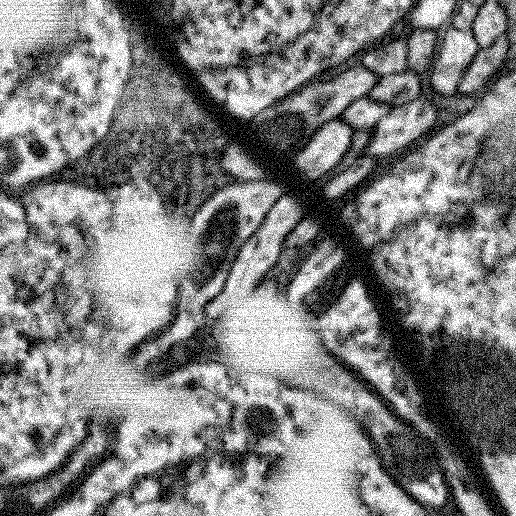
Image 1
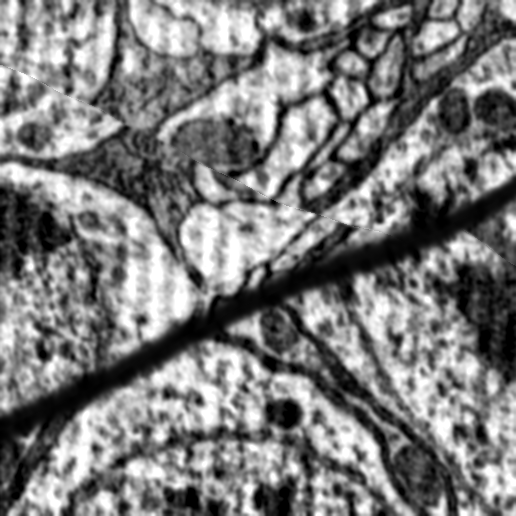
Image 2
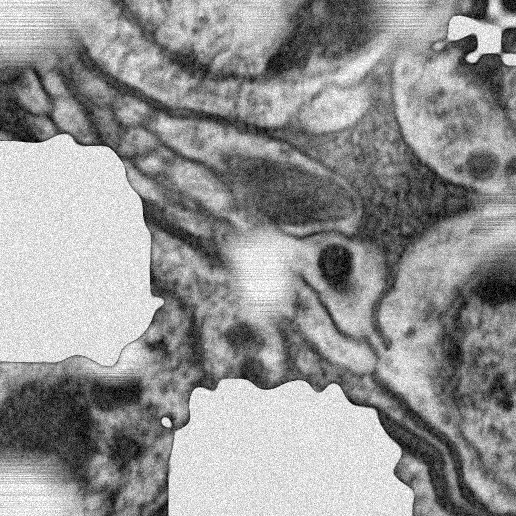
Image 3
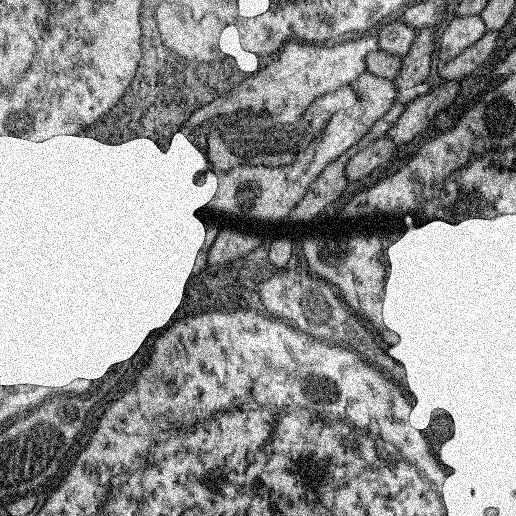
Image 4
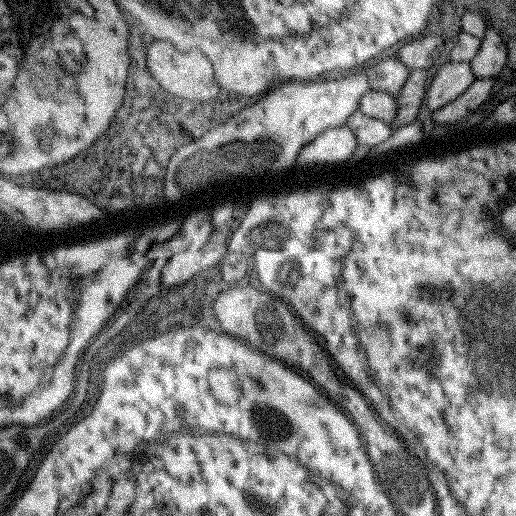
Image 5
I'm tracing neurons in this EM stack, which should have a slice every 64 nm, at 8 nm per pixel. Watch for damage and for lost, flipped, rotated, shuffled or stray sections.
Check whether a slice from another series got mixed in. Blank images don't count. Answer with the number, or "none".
none

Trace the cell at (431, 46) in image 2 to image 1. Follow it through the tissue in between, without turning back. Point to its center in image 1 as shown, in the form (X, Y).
(460, 48)

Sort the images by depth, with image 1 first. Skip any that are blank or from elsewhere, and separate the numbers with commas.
1, 3, 5, 4, 2

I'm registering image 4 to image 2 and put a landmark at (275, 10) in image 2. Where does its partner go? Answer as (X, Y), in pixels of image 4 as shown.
(296, 9)

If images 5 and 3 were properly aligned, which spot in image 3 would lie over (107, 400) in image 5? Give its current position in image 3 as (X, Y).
(428, 495)

